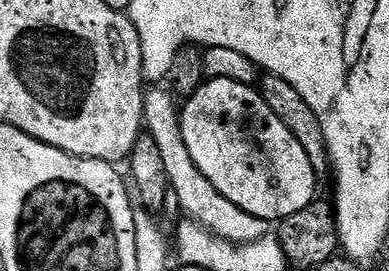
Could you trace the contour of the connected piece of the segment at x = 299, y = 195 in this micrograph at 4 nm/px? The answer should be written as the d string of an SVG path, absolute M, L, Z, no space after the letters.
M227 77L206 79L180 105L179 113L182 142L187 146L191 161L223 198L229 199L247 214L270 222L285 220L295 214L295 210L303 210L303 206L313 203L318 195L318 174L299 142L295 142L295 136L287 130L287 126L283 126L283 122L279 122L279 118L275 118L275 110L267 106L256 87Z

